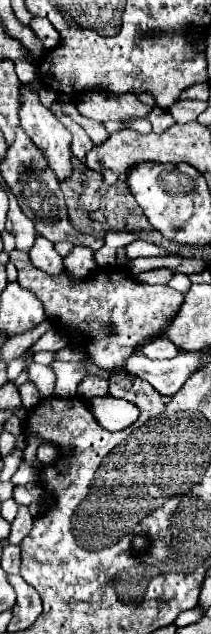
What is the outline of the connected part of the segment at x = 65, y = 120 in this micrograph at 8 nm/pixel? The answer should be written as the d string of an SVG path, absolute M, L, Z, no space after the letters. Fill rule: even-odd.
M53 103L51 105L51 111L59 117L59 121L71 131L71 135L73 135L73 141L71 141L71 151L73 151L73 155L77 157L77 159L81 159L83 161L83 157L85 157L85 153L93 147L93 143L89 141L89 135L71 119L71 117L67 117L63 111L61 111L61 105L59 103Z

